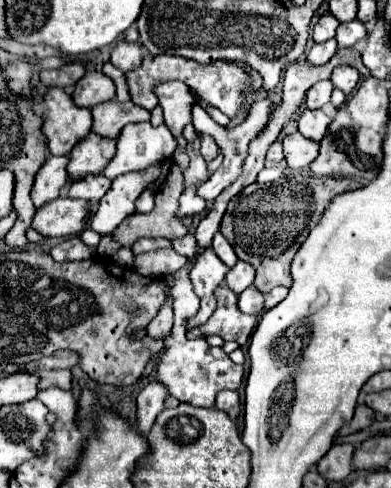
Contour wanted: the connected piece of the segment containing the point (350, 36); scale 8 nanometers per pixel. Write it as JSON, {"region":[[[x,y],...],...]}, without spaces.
{"region":[[[360,20],[340,24],[336,30],[338,48],[354,48],[366,36],[366,26]]]}

